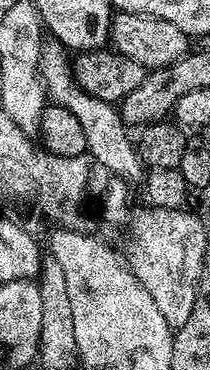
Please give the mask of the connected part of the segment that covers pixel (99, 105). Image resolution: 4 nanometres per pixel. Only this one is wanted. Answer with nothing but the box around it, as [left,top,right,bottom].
[40,42,146,182]

